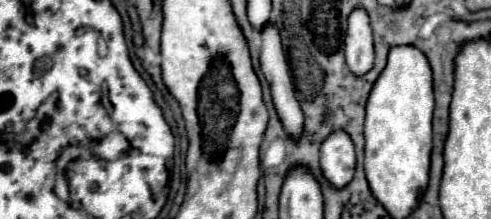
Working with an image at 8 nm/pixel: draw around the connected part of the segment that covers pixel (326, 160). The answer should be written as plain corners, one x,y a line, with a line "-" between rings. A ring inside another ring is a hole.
334,130
320,148
320,166
334,186
346,186
354,176
354,144
344,130

